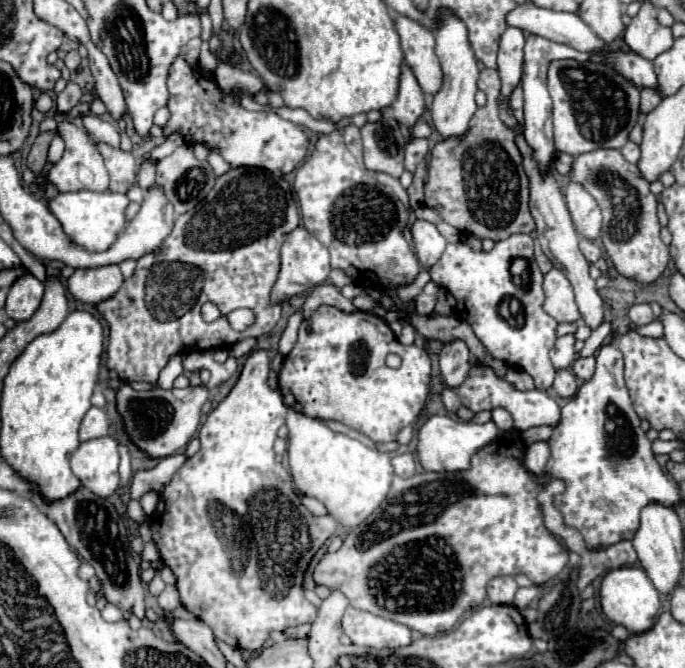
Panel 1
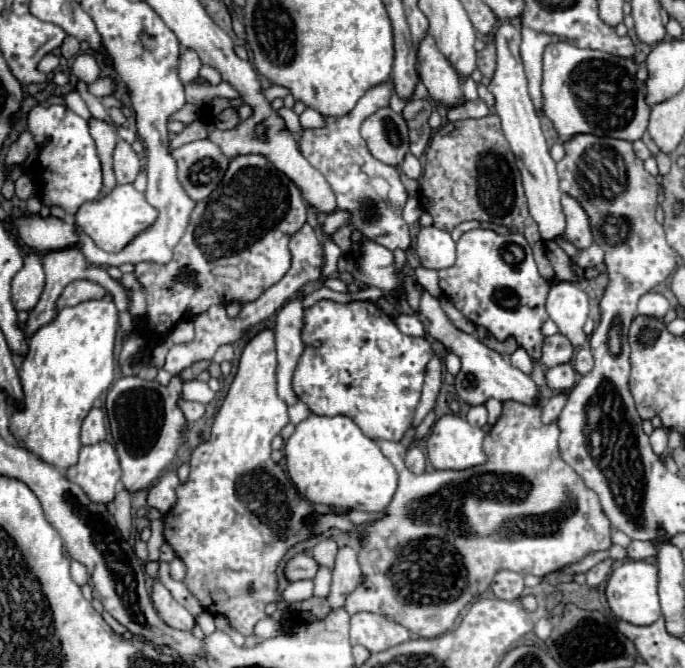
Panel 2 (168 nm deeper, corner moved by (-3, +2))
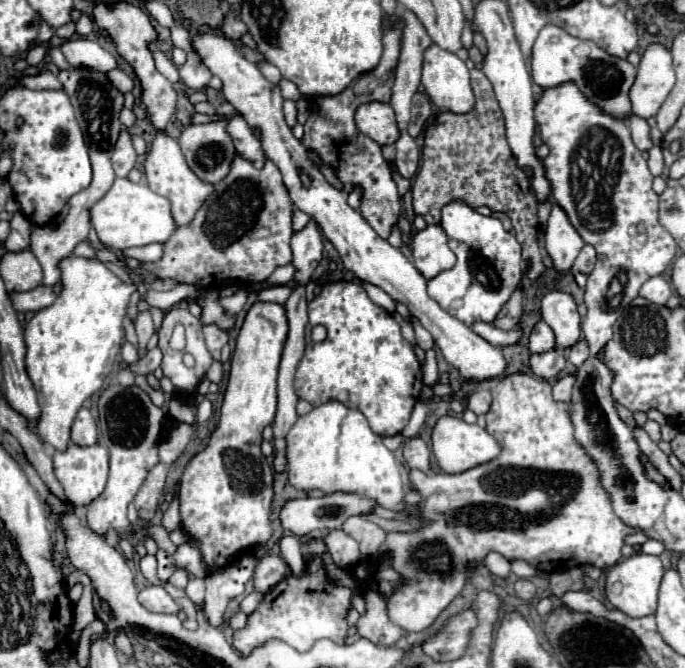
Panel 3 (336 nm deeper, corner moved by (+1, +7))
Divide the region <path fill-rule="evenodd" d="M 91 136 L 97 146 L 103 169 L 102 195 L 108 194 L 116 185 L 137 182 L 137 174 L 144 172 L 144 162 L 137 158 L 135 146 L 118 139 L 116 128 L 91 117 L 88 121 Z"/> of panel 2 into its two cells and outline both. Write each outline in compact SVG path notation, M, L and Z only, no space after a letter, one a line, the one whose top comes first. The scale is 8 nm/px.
M91 117L88 123L103 169L102 195L108 194L116 186L112 167L112 155L114 146L117 145L118 135L114 126L110 126L110 124L106 124L106 122L101 120L96 120L95 117Z
M118 139L117 145L114 146L112 155L112 167L116 185L132 184L137 182L137 174L144 172L144 162L137 158L135 146L128 144L123 139Z

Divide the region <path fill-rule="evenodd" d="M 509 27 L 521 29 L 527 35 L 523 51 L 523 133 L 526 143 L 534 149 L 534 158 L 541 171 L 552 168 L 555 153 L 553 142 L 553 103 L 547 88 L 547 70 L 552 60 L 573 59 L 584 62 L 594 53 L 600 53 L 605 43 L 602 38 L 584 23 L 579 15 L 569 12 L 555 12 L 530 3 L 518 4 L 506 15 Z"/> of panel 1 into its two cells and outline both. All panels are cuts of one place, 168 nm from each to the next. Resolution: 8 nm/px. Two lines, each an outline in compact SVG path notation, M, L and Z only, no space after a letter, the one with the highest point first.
M531 1L530 3L518 4L513 10L510 10L509 15L506 15L506 24L509 27L521 29L525 35L539 35L553 42L571 46L571 48L579 50L579 52L600 53L603 48L606 47L602 38L597 36L597 34L579 18L579 15L569 12L555 12L555 10L536 6Z
M529 34L526 38L523 51L523 76L521 79L523 88L523 113L524 128L523 133L526 143L534 149L534 158L538 162L541 171L552 168L552 161L555 153L553 142L553 103L547 88L547 70L552 60L573 59L584 62L591 58L591 52L579 52L571 46L553 42L542 36Z

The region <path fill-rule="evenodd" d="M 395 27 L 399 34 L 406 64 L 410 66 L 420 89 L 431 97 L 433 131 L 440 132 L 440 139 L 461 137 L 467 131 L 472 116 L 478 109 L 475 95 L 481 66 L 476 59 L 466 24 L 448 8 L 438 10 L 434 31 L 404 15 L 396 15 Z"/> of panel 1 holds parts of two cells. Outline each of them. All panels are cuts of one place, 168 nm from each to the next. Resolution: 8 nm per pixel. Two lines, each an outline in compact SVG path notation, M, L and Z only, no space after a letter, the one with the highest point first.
M446 7L438 10L434 37L436 57L440 61L443 72L443 83L440 91L431 96L434 102L432 102L432 119L429 118L429 121L433 131L442 134L439 135L440 139L461 137L467 131L470 120L478 109L475 95L478 90L477 82L481 66L470 45L465 22Z
M396 15L394 19L406 64L412 69L414 77L418 80L420 89L423 90L423 93L425 93L427 97L437 94L442 87L443 72L440 61L435 53L434 31L404 15Z

